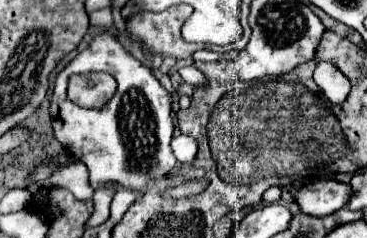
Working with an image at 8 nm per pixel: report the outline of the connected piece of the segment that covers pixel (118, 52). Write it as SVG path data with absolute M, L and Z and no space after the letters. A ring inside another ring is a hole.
M107 29L57 75L51 97L51 121L59 143L73 155L75 161L89 167L93 187L115 181L119 187L133 187L133 191L141 193L149 179L167 175L177 167L177 159L169 147L173 137L171 95L153 77L151 69L137 61ZM79 67L105 71L119 83L111 101L101 109L83 109L67 99L67 81L73 73L79 73Z

